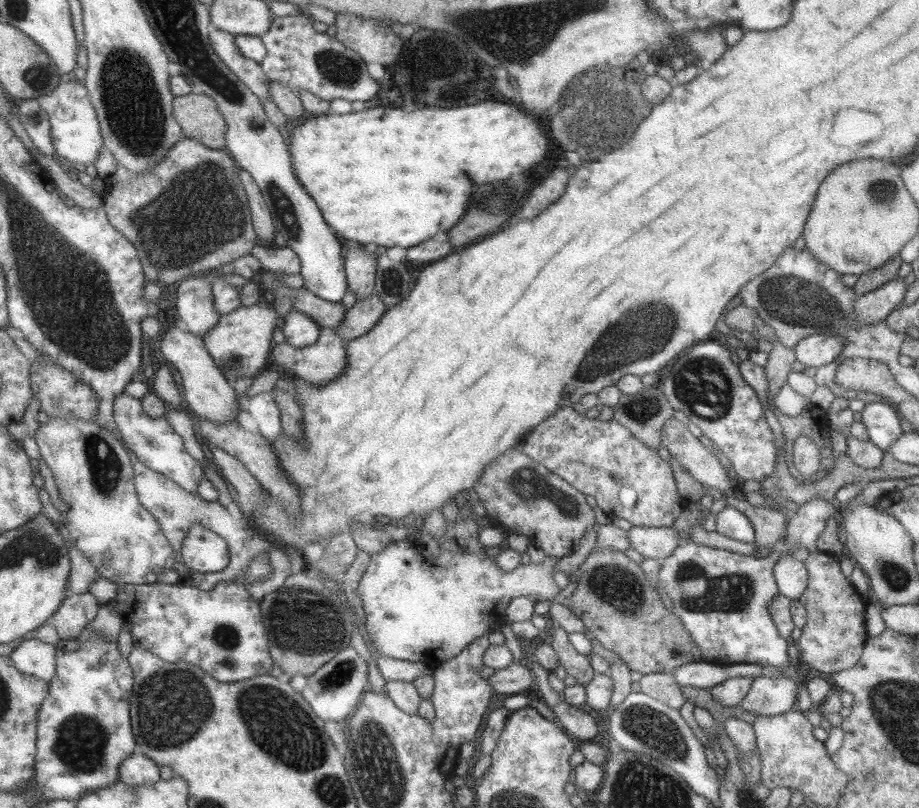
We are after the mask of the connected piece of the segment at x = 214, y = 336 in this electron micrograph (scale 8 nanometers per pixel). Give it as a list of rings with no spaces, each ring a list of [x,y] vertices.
[[[267,303],[239,306],[233,312],[223,314],[218,321],[218,326],[204,336],[215,364],[231,384],[243,377],[254,378],[267,362],[271,330],[277,326],[274,307],[269,307]]]

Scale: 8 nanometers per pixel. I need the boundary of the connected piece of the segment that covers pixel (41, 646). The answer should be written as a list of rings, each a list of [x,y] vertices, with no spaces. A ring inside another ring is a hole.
[[[39,639],[24,640],[10,655],[16,668],[39,678],[52,682],[58,675],[57,663],[59,651],[54,644]]]

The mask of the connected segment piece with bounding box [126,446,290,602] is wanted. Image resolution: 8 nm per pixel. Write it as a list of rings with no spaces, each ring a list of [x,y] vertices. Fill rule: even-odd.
[[[127,446],[126,448],[134,463],[136,478],[134,483],[138,488],[139,498],[145,505],[145,508],[154,513],[159,524],[162,524],[165,536],[170,540],[170,543],[176,550],[178,563],[175,565],[174,570],[180,574],[182,581],[188,584],[194,584],[201,590],[213,590],[215,585],[221,580],[231,581],[244,576],[248,564],[258,554],[262,554],[262,552],[269,558],[268,567],[270,571],[268,575],[259,579],[257,582],[244,584],[244,587],[247,588],[255,601],[260,602],[266,594],[277,590],[283,584],[283,581],[290,576],[289,560],[284,551],[281,548],[277,548],[277,546],[273,546],[265,538],[261,538],[258,530],[250,525],[248,519],[243,516],[241,518],[233,517],[227,513],[225,507],[217,505],[216,501],[204,500],[199,493],[195,494],[185,490],[180,484],[177,484],[172,478],[169,478],[169,476],[163,476],[159,472],[151,470],[151,468],[147,468],[146,464],[133,450],[130,450]],[[196,522],[200,522],[205,528],[210,528],[225,540],[229,562],[223,570],[217,572],[199,572],[194,571],[185,564],[182,553],[184,540]]]

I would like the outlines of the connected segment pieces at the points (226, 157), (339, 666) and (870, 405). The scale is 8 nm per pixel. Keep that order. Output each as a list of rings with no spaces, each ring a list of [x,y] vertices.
[[[185,138],[180,140],[172,148],[166,159],[162,163],[156,164],[152,169],[144,173],[136,173],[129,170],[126,166],[118,163],[115,174],[112,174],[105,180],[105,190],[103,193],[105,206],[111,225],[115,226],[119,232],[123,233],[129,240],[134,241],[139,250],[139,257],[142,258],[143,269],[146,270],[146,280],[149,282],[158,281],[161,288],[171,286],[171,284],[179,283],[183,279],[187,279],[192,275],[206,274],[212,268],[222,267],[223,264],[231,263],[233,260],[239,259],[239,256],[249,254],[249,250],[255,246],[257,237],[253,234],[253,226],[251,226],[251,216],[249,216],[249,208],[247,208],[247,216],[245,216],[245,192],[238,177],[239,168],[235,166],[235,161],[230,154],[226,154],[223,149],[209,148],[202,141],[194,138]]]
[[[347,646],[311,676],[307,676],[307,686],[303,688],[301,696],[309,702],[309,706],[321,720],[325,722],[345,720],[347,714],[359,703],[361,694],[369,687],[367,675],[365,660],[357,656],[357,652],[352,647]]]
[[[869,399],[860,413],[860,421],[866,426],[868,441],[883,452],[902,435],[900,416],[888,401]]]

